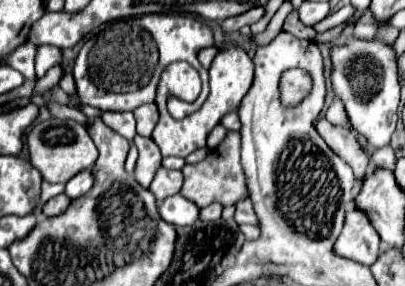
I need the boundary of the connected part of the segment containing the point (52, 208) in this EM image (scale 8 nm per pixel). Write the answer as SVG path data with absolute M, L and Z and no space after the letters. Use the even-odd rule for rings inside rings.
M62 193L62 195L56 195L56 197L52 197L44 207L42 207L42 211L44 211L44 215L46 217L50 217L50 215L60 215L62 211L66 211L66 207L70 205L70 199Z

